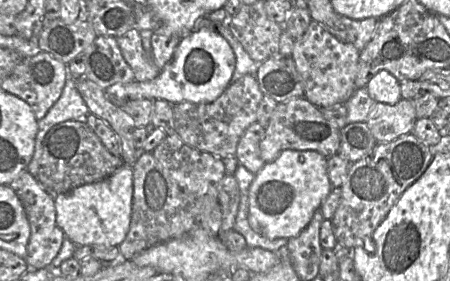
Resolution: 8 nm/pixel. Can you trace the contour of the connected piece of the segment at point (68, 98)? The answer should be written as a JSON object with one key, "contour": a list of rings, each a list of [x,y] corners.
{"contour":[[[69,75],[57,102],[47,114],[38,121],[38,131],[35,138],[34,153],[27,166],[27,171],[37,177],[40,158],[43,151],[43,141],[47,133],[56,125],[66,121],[84,121],[90,113],[85,101],[76,87],[76,78]]]}

